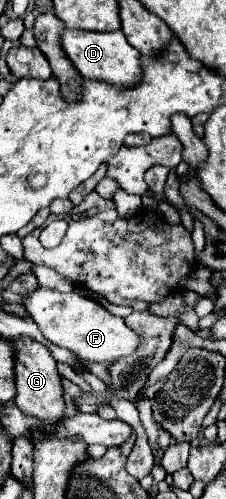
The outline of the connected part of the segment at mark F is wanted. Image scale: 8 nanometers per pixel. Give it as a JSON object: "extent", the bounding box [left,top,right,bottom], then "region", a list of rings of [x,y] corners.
{"extent":[22,288,140,364],"region":[[[36,288],[22,300],[24,308],[38,324],[42,334],[56,346],[68,348],[84,360],[110,364],[122,356],[128,356],[138,348],[140,340],[136,332],[126,328],[122,318],[112,316],[104,306],[78,292],[58,292],[52,288]]]}

